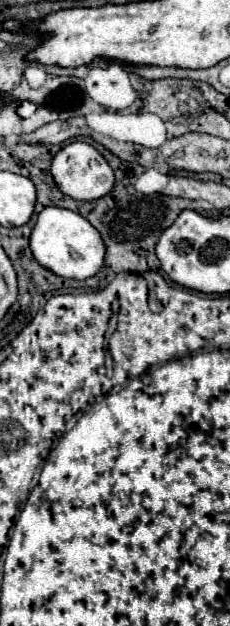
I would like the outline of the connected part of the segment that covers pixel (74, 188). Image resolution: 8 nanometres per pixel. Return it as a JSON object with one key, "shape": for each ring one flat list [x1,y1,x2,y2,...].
{"shape":[[73,141,71,145,63,147,51,161,51,173,59,191,79,201,93,201,93,199,105,197,115,185,113,169,105,161,105,157,85,141]]}

